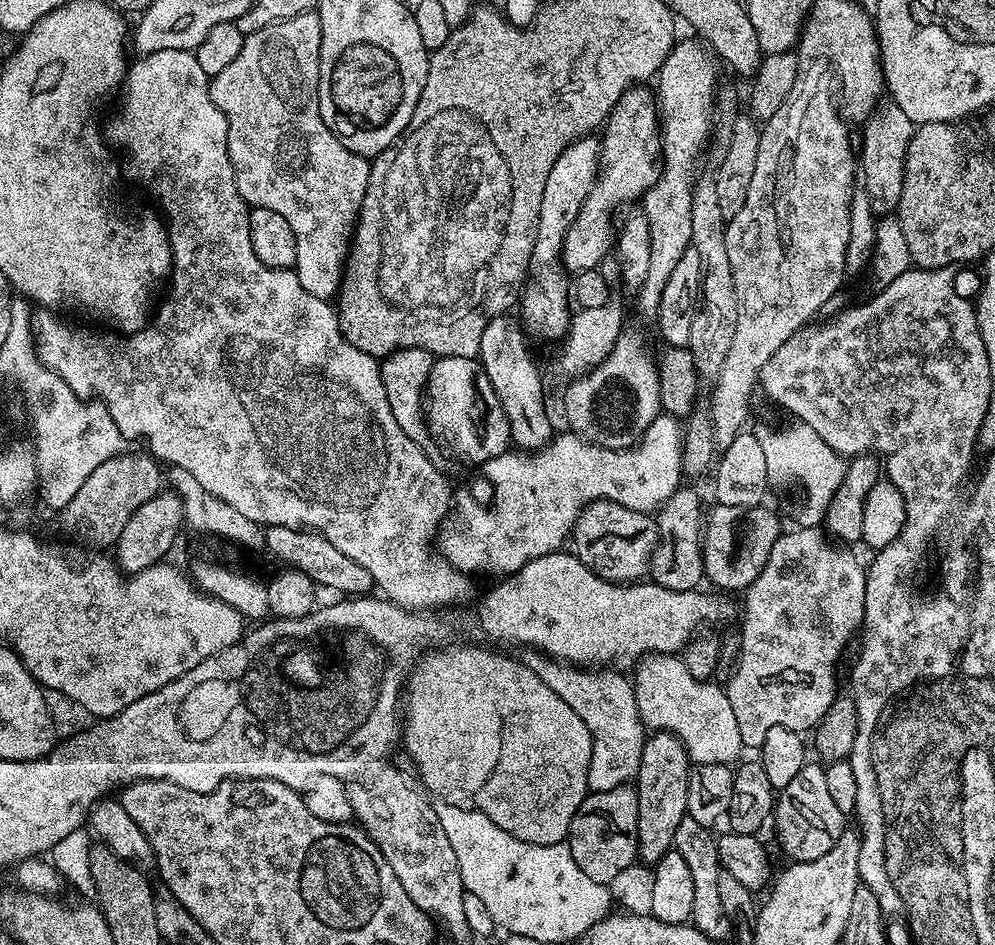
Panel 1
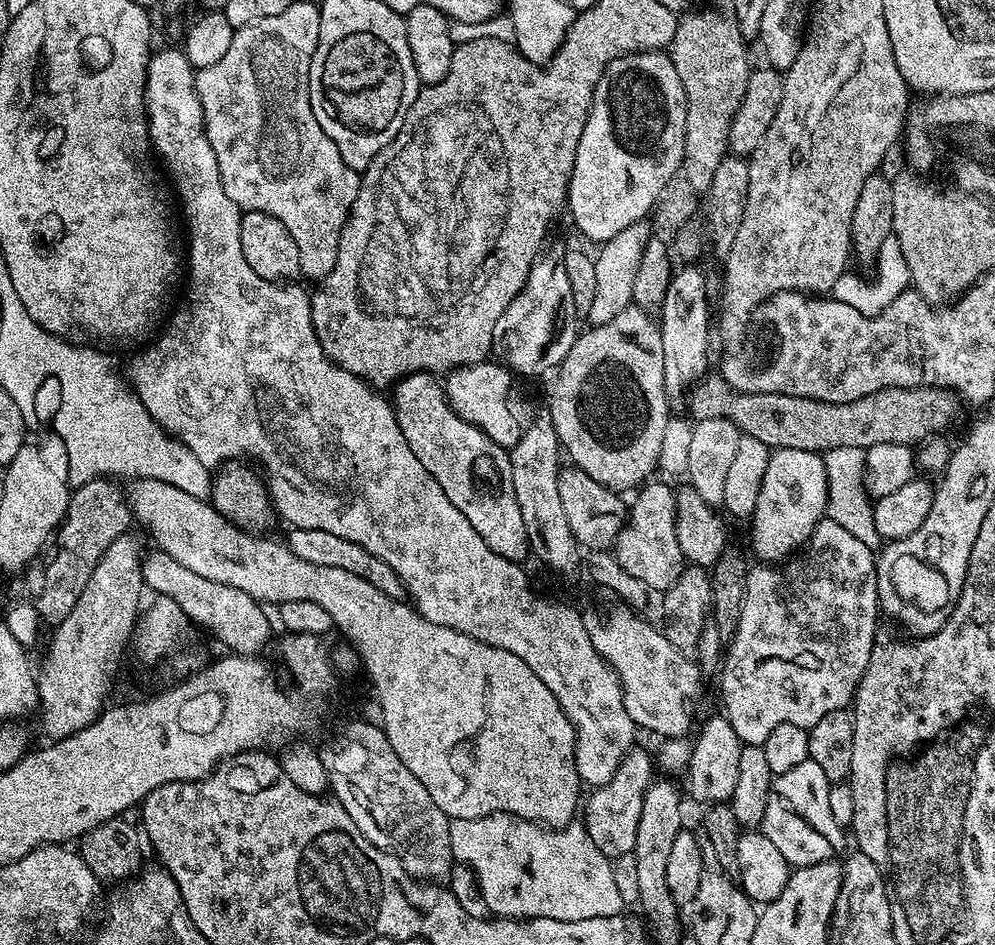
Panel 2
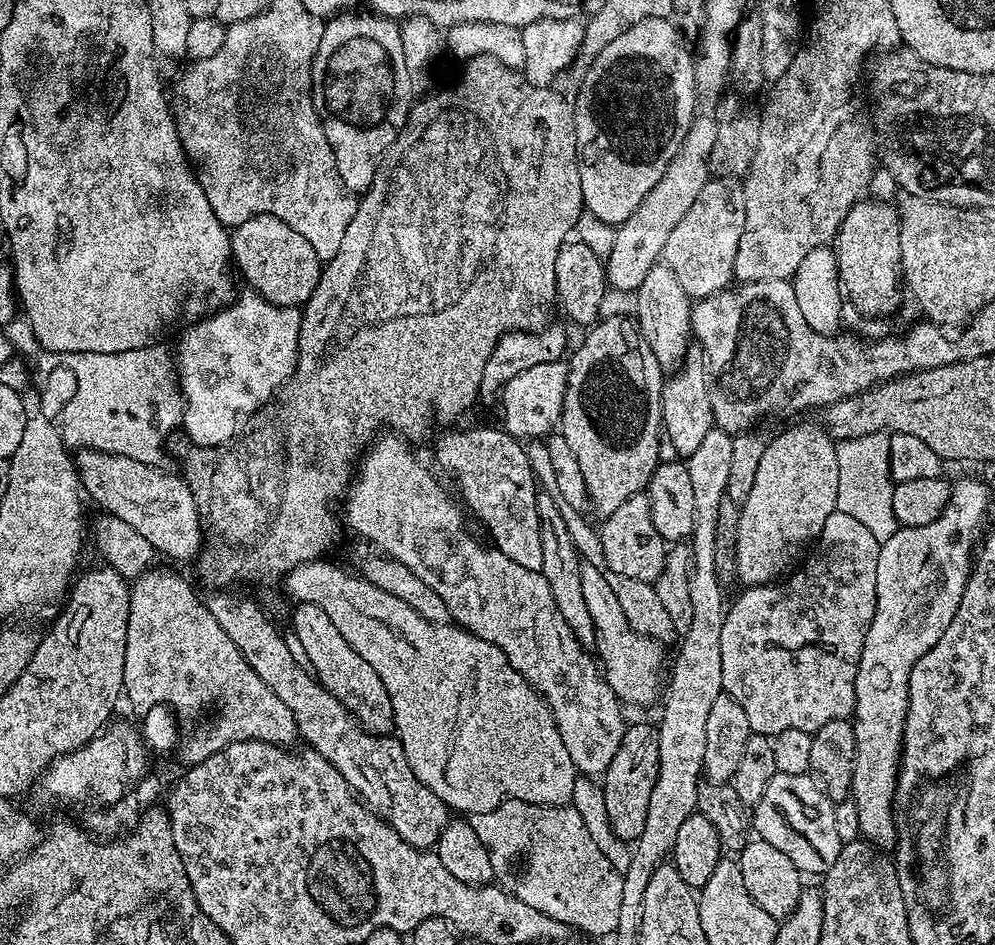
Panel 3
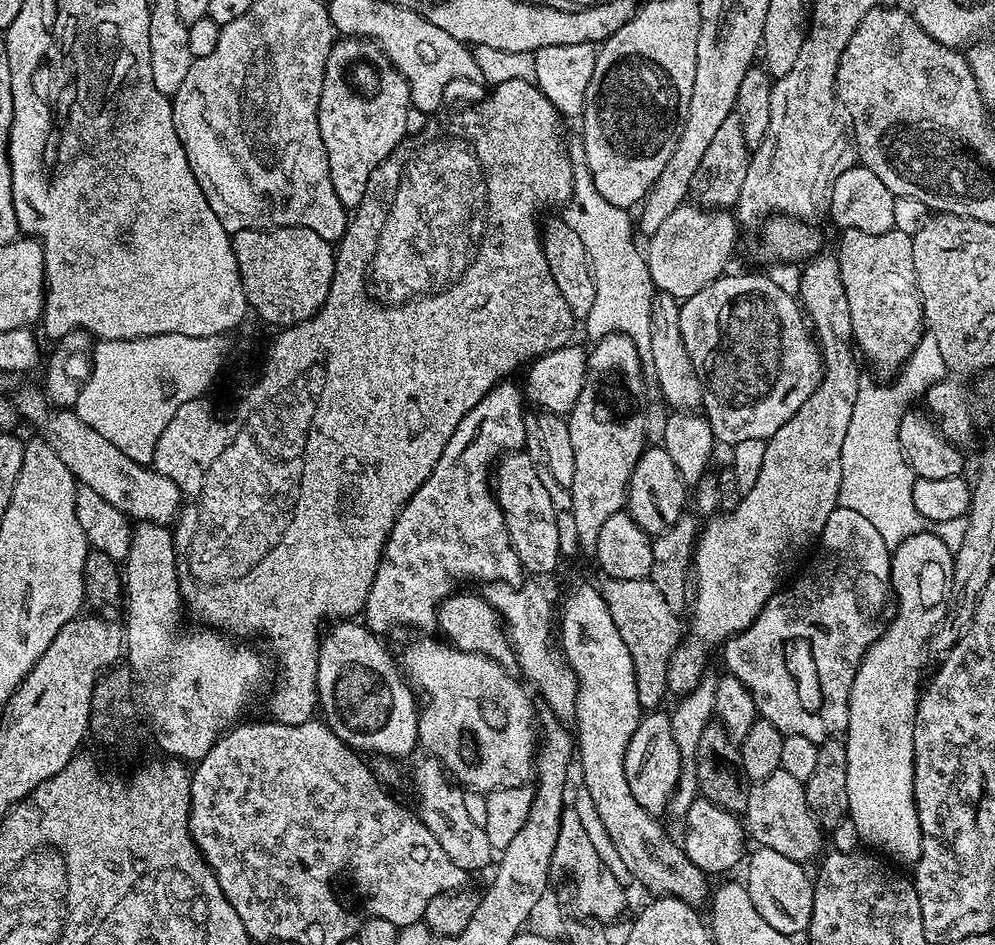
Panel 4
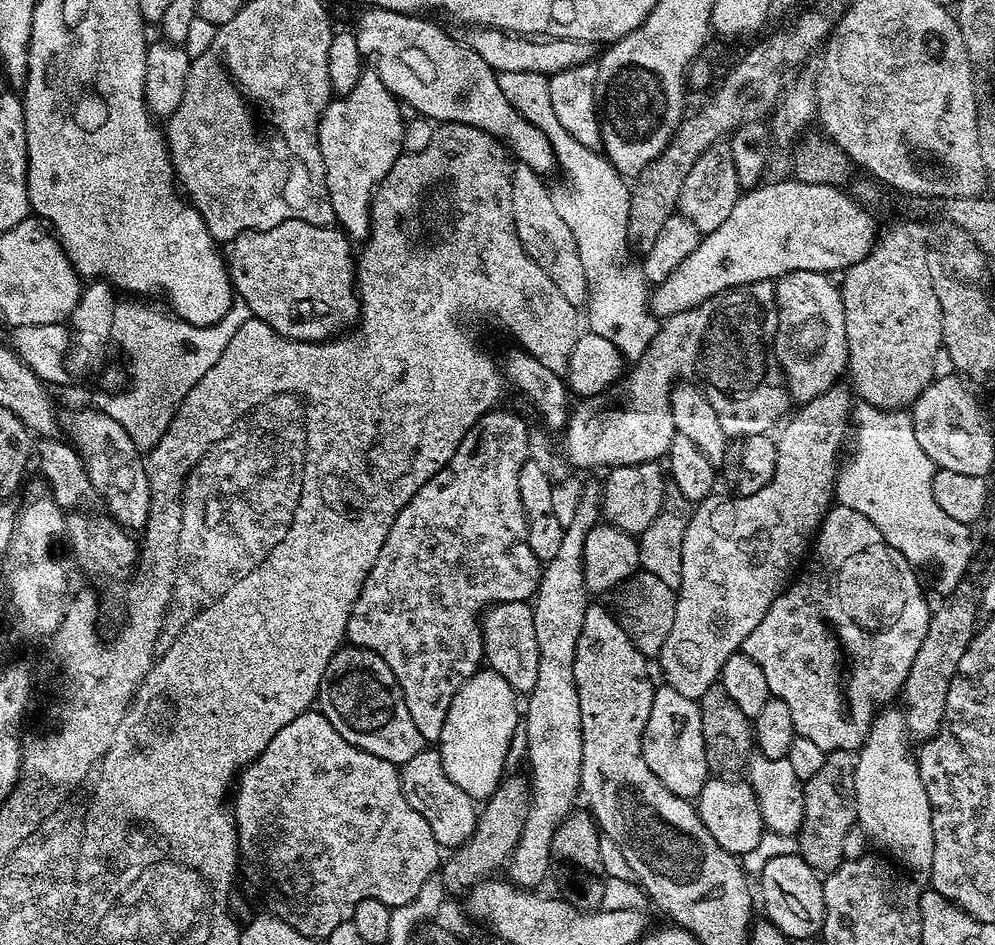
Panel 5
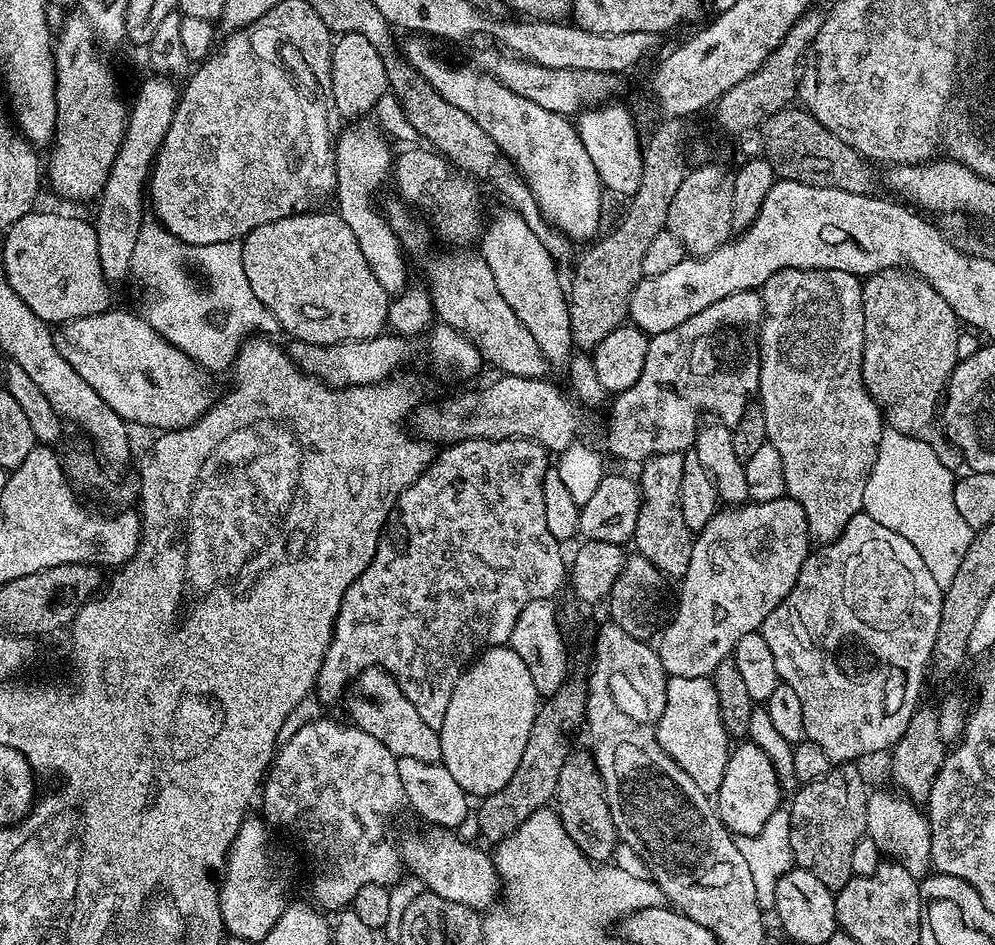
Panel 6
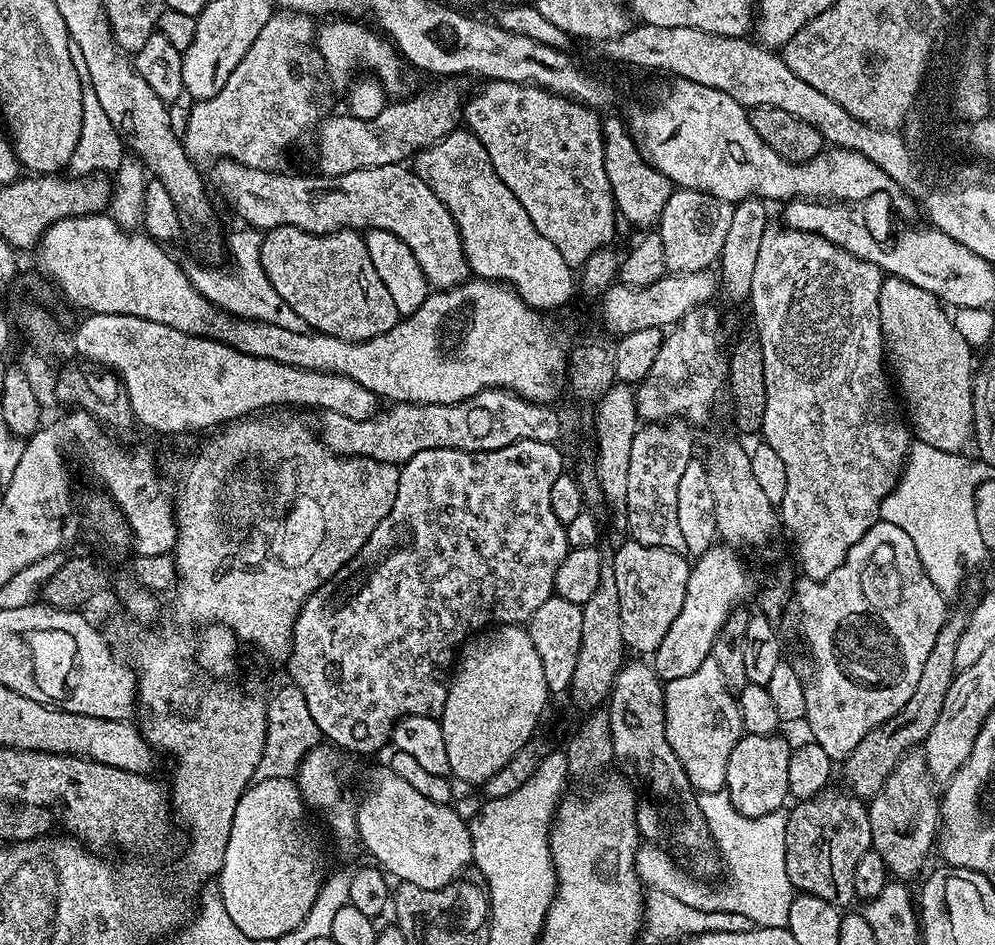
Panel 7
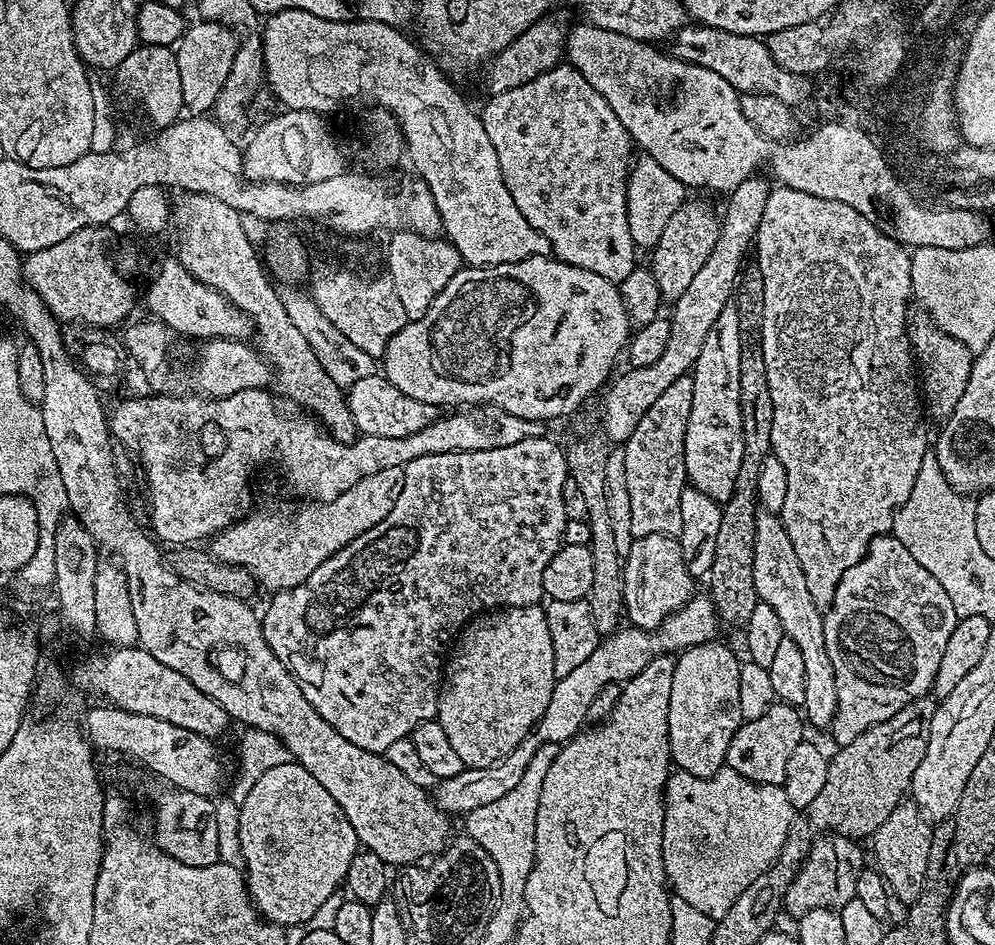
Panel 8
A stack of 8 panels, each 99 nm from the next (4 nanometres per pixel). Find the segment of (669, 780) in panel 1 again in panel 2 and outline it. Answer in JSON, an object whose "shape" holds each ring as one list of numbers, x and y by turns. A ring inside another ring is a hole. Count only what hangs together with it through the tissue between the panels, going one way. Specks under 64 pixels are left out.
{"shape":[[653,779,642,802,642,818,638,818,636,856,638,864,639,903,644,904,648,920,656,928,672,928,676,924,678,905,666,884,666,862,670,862,670,846,682,830,680,824,680,792,668,780]]}

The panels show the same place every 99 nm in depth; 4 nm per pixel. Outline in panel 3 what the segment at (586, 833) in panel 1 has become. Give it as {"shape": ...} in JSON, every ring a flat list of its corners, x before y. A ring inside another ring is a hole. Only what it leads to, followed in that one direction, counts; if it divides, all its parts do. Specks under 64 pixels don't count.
{"shape":[[629,723,624,730,622,746,618,754,614,754,614,762,610,762,602,777,610,826,618,838,627,842,635,842,644,829,650,796,660,769,658,736,659,731,653,725,651,728,648,724]]}

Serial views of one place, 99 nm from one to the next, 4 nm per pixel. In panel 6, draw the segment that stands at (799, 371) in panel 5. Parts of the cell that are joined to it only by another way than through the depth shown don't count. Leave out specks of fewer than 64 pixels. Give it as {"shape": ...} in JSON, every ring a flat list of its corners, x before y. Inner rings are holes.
{"shape":[[786,268,783,272,776,272,764,283,762,289,762,299,764,302,764,318,760,322,760,391,758,393,758,405,765,414,766,422,766,436,767,443,774,446,774,450,778,450,778,454,782,454,782,470,784,471,784,477,786,478,786,486,784,491,786,493,787,499,798,502,798,506,802,506,802,510,806,516,806,526,808,527,808,535,817,545,823,546,829,544,832,540,836,540,840,536,842,530,846,526,846,522,850,522,850,518,854,518,854,514,858,514,862,511,864,506,864,487,868,481,868,475,870,470,874,466,876,461,876,455,878,454,878,446,880,445,880,439,882,434,886,430,886,425,884,423,884,418,881,413,880,408,866,390,864,383,862,382,862,372,860,367,862,366,862,346,864,345,864,290,862,287,861,277,850,274,846,270,834,270,833,268,809,268,807,270,801,270,799,268]]}

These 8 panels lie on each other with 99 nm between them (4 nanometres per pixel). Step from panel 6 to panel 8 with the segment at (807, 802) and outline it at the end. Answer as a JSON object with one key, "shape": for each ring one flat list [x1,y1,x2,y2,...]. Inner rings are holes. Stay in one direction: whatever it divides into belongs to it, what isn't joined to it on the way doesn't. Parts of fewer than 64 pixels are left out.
{"shape":[[825,834,816,837,812,842,812,848,808,852,806,863,798,870,794,882,784,895,783,911,788,912,793,918,799,918,810,914,810,910,822,910,823,908,839,909,846,906,856,898,858,886,858,874,864,871,866,861,861,845,850,836,838,836]]}

